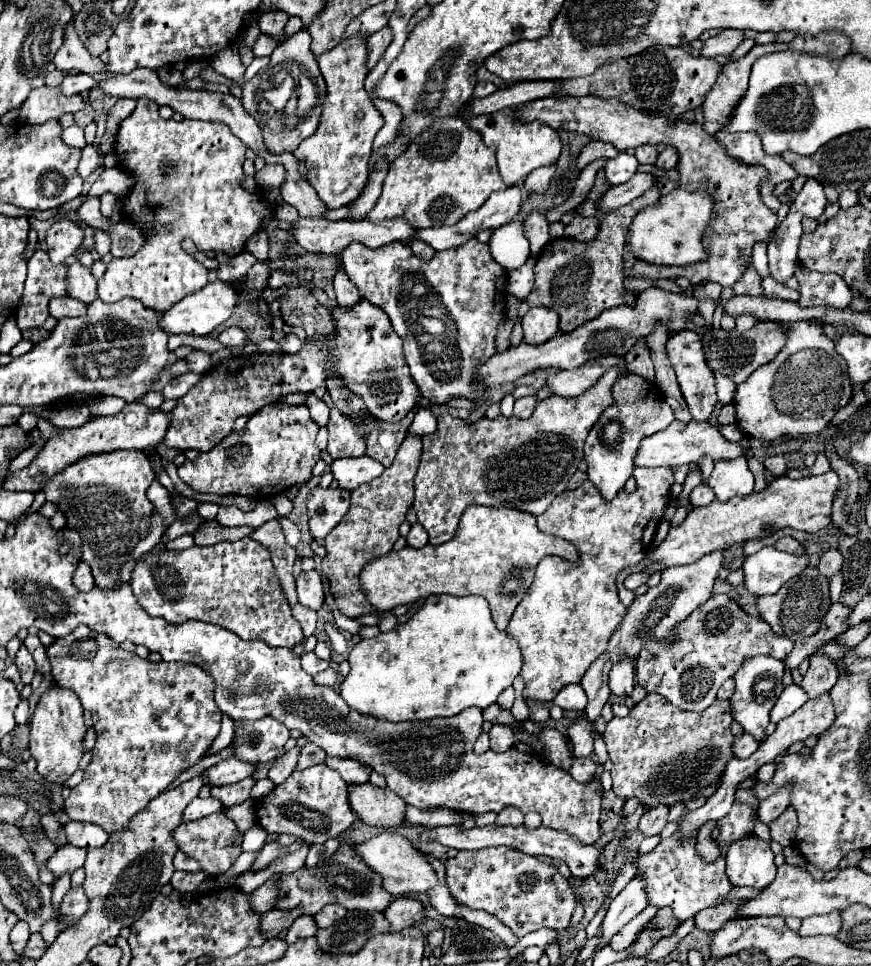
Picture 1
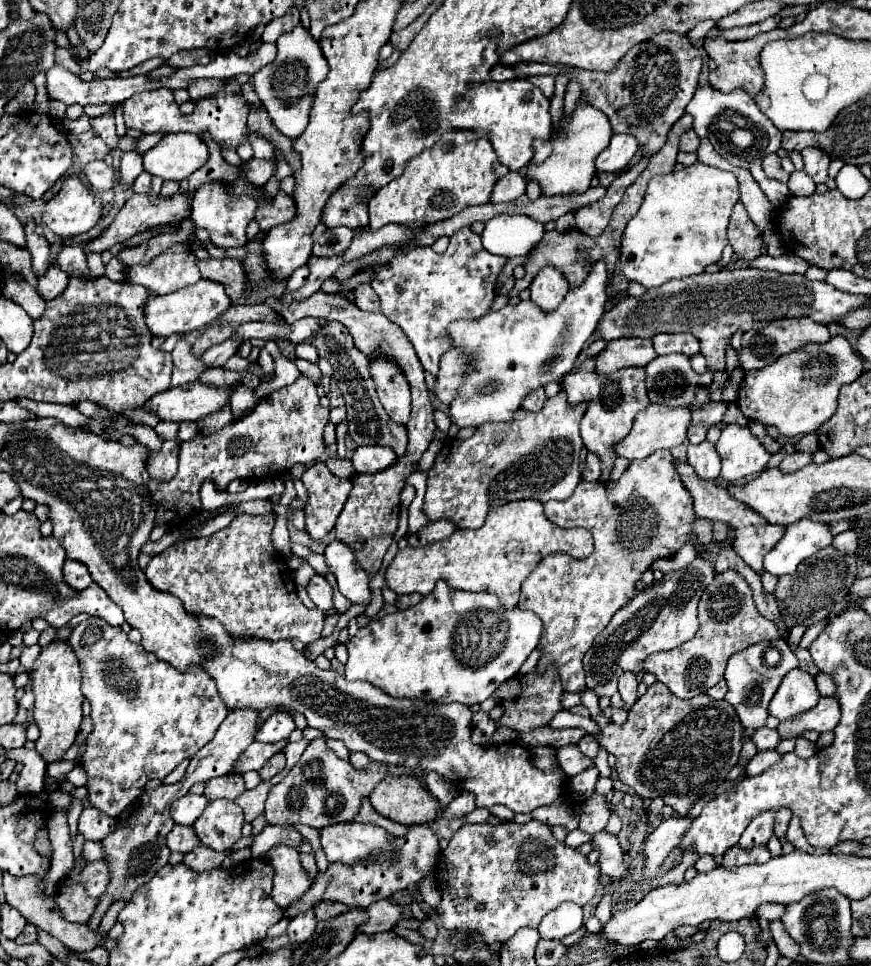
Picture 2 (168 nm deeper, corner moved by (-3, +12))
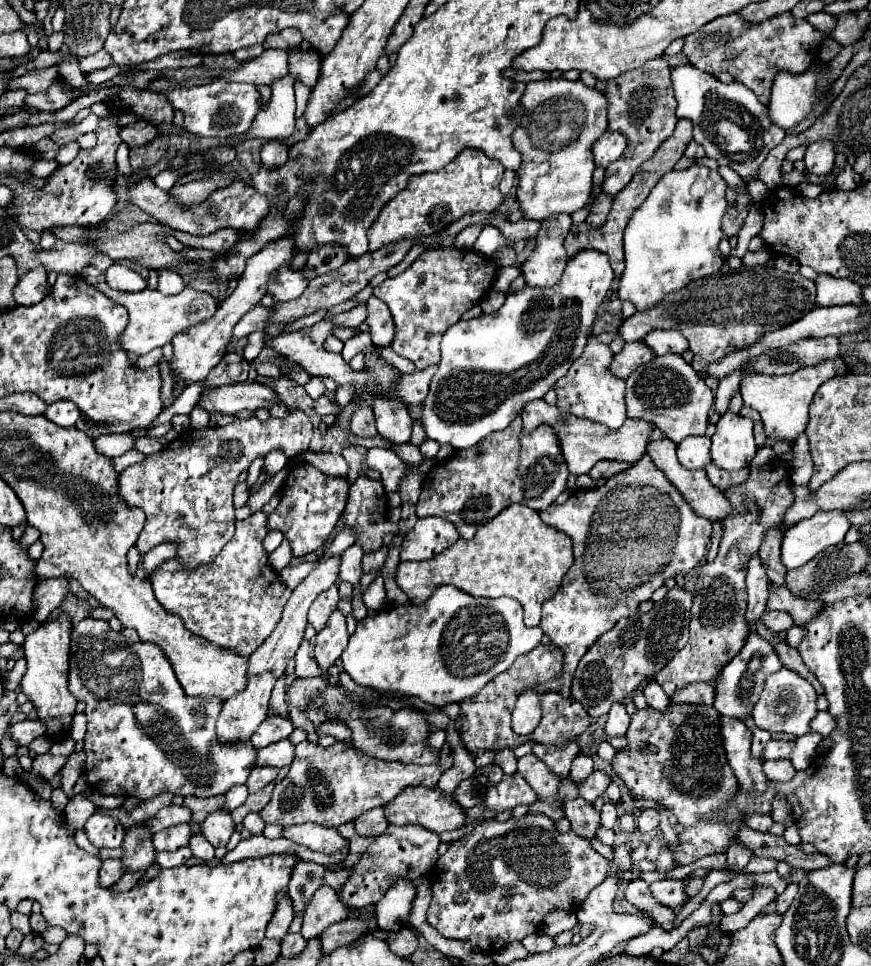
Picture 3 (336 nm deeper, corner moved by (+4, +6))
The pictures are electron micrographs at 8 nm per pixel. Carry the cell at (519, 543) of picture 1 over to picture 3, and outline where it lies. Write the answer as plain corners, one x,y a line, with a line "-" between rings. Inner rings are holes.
513,504
499,512
491,522
479,526
475,538
459,538
437,558
423,562
401,562
397,568
397,584
413,604
423,604
441,584
457,586
471,596
509,596
521,602
525,625
536,627
541,621
543,602
553,598
571,564
571,538
547,526
539,512
523,504

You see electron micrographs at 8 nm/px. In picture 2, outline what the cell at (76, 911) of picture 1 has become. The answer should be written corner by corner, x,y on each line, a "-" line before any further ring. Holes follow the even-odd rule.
102,860
86,864
80,870
80,884
84,884
88,896
100,898
104,894
104,888
108,886
108,866

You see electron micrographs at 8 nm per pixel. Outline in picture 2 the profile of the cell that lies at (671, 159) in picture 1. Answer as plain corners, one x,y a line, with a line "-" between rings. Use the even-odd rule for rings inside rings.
690,128
690,130
686,130
684,136
680,138
680,150
682,150
682,152
696,152
698,142
700,142
700,140
698,140
694,128

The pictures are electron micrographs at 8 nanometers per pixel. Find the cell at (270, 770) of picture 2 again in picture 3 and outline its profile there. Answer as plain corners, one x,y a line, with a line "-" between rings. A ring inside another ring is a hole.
255,766
249,780
247,780
247,788
251,794
263,790
269,782
273,782
277,778
277,768
261,768
261,766

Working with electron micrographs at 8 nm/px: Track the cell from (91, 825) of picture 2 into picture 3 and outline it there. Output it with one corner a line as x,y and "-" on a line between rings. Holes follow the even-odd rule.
97,810
85,822
85,832
89,842
97,848
119,848
125,836
125,828
121,826
121,822
101,810

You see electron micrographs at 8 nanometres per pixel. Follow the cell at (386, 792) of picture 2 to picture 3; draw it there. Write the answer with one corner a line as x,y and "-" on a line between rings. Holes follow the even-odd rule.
405,788
393,802
385,806
385,818
389,824
419,824
423,828
429,828
431,832
447,832
457,830
465,824
465,810
457,806
457,802
451,798
451,794
439,790
439,788

